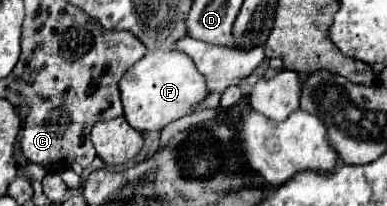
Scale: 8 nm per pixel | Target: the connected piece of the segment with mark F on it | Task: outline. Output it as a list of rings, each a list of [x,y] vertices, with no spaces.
[[[150,49],[132,65],[120,79],[120,95],[124,105],[124,117],[136,131],[160,131],[168,123],[184,117],[206,95],[206,81],[194,67],[192,59],[182,51]]]

